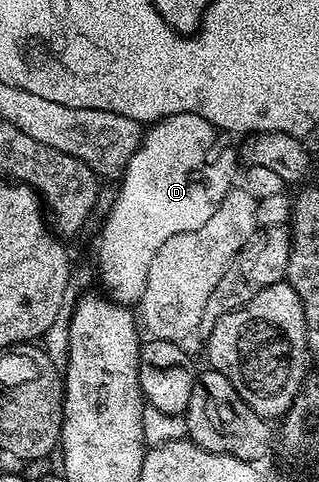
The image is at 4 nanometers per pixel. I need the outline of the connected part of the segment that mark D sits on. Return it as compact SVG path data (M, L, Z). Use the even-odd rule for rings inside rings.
M197 113L161 118L142 136L141 145L121 174L121 187L99 243L101 277L112 300L138 304L159 247L173 235L203 227L232 189L239 155L221 144L219 137L218 130Z

